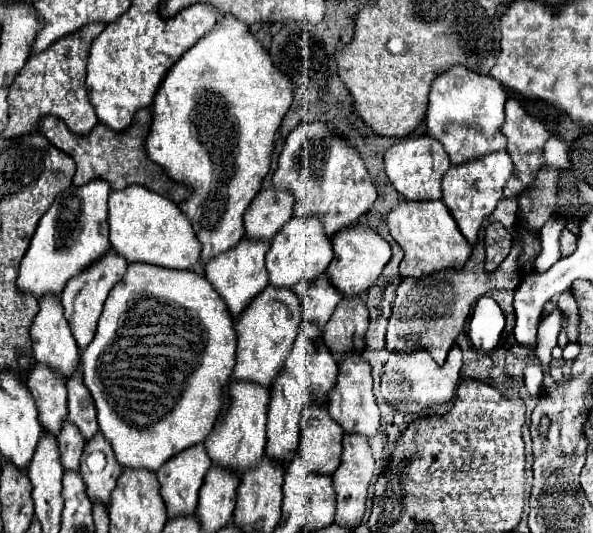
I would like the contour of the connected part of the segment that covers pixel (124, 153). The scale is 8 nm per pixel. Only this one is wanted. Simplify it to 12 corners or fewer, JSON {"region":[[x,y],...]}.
{"region":[[152,110],[122,134],[72,134],[54,116],[40,132],[76,162],[74,186],[144,186],[176,204],[192,188],[146,154]]}

